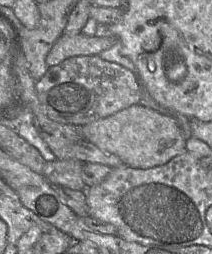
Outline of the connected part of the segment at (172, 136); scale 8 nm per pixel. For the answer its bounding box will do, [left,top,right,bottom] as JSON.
[82,103,186,169]

